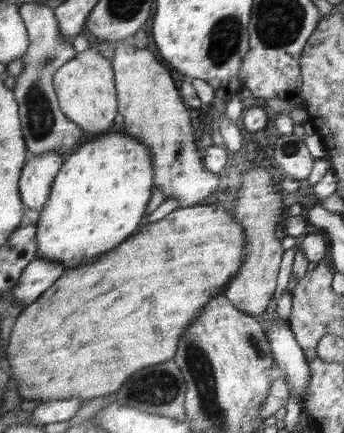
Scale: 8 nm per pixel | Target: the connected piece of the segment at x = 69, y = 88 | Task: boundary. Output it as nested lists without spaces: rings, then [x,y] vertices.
[[[89,47],[85,51],[76,52],[76,55],[61,65],[53,75],[52,85],[56,90],[59,109],[84,132],[96,136],[110,132],[110,125],[118,115],[112,64],[102,57],[97,47]]]

